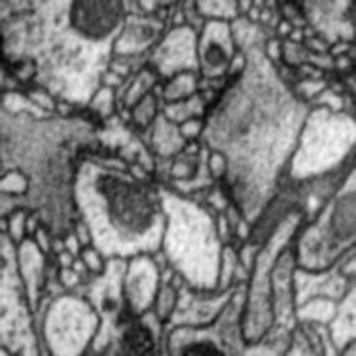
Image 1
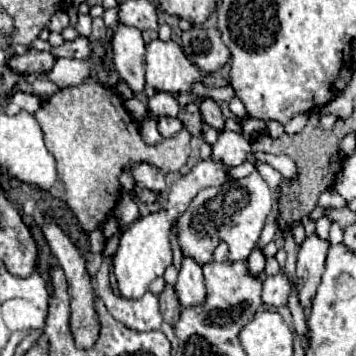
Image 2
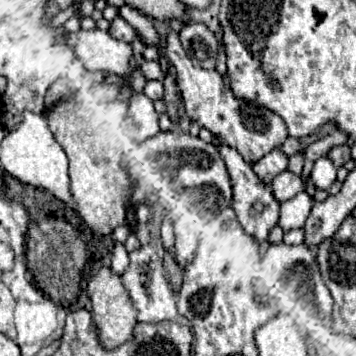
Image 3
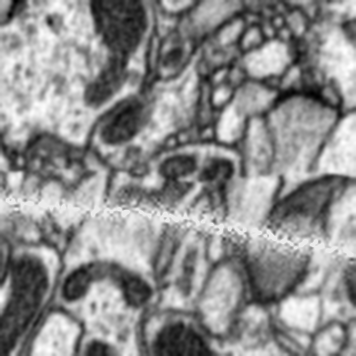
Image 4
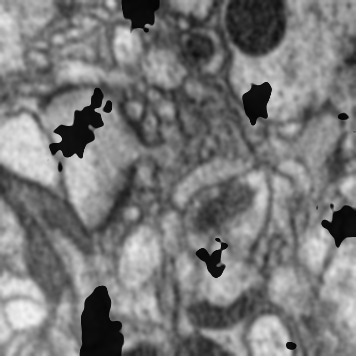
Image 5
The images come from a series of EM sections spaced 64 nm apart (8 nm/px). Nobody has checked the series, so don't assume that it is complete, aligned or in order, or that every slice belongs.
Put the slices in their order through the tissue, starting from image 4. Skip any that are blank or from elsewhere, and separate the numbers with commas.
4, 3, 5, 2, 1

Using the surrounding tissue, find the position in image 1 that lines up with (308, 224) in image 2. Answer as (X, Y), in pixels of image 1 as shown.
(31, 206)

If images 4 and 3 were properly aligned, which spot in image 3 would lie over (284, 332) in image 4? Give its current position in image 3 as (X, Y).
(52, 340)

